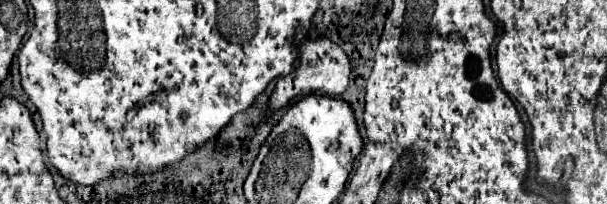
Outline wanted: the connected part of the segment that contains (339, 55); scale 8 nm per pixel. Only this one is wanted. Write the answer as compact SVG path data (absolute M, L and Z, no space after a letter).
M318 39L318 41L308 41L300 45L300 65L294 73L290 73L288 77L278 79L276 89L270 97L270 107L272 109L280 109L284 107L292 97L298 95L308 95L312 91L324 91L324 95L332 95L338 97L346 91L348 87L348 77L350 77L350 61L346 57L346 53L332 41L328 39Z

